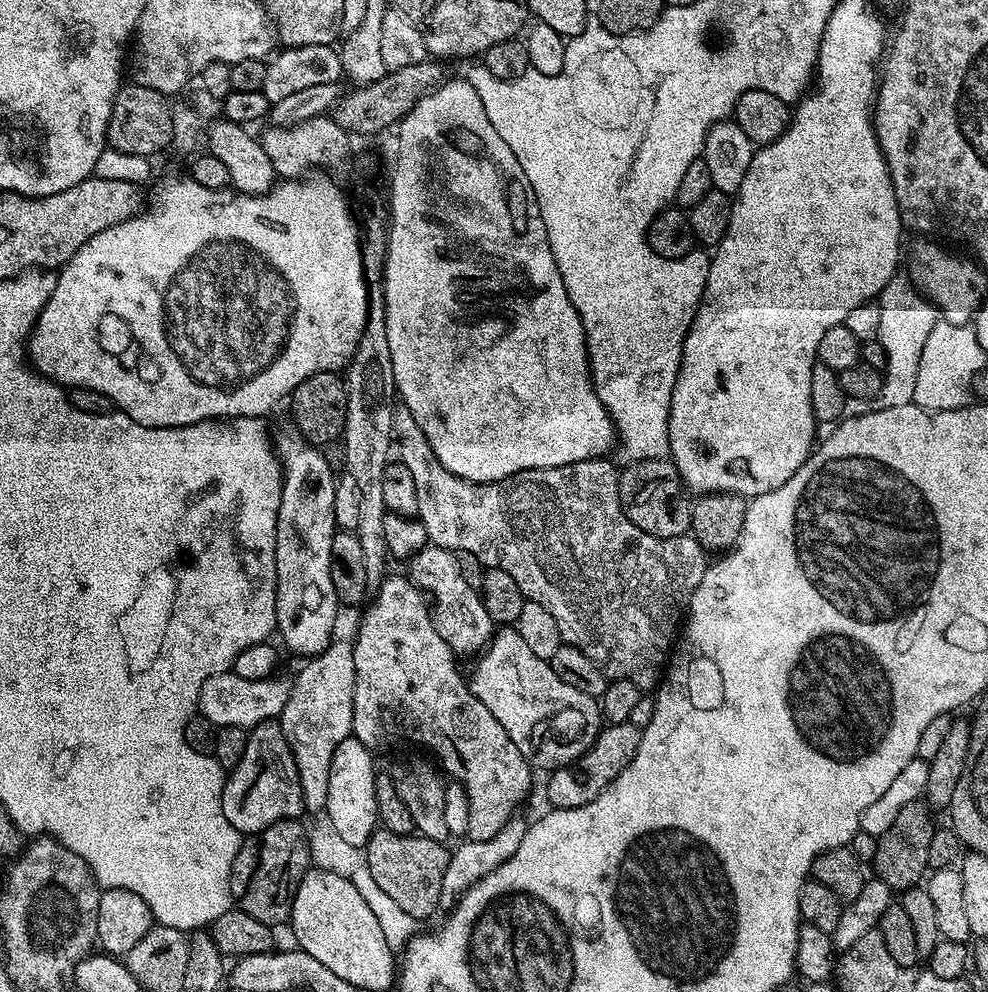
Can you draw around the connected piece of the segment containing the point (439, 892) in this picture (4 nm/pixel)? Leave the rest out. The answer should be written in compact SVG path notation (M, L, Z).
M377 830L368 839L364 854L363 863L370 870L374 882L378 882L378 887L388 897L394 898L394 902L398 902L398 907L406 910L406 914L424 922L427 916L435 914L436 907L441 907L450 855L443 843L419 834L399 836L393 832Z

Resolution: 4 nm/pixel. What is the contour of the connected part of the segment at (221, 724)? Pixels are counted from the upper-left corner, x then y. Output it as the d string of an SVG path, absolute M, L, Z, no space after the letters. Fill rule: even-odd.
M231 670L219 672L214 678L206 678L206 682L202 684L202 694L198 705L199 715L205 716L217 728L251 730L257 728L260 724L275 721L282 714L282 710L288 701L288 695L292 693L292 685L287 679L285 681L276 679L251 680L250 678L238 678L238 674Z

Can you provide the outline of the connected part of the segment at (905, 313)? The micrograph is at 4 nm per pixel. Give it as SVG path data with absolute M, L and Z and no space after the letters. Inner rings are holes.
M898 274L881 290L878 303L882 310L879 342L886 350L887 369L880 391L879 407L906 406L913 403L914 386L926 340L938 321L938 309L907 275Z

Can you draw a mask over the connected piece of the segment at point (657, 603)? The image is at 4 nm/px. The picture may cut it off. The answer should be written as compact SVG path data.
M403 402L397 403L392 409L392 439L399 463L404 464L406 470L410 470L410 475L414 478L414 487L418 490L418 519L422 522L422 526L426 526L426 534L435 547L447 548L448 551L457 554L469 552L488 568L506 570L506 574L510 574L510 578L514 578L514 582L518 582L518 590L522 590L525 600L538 602L538 606L542 606L546 610L550 610L550 614L554 614L554 622L558 622L561 641L582 650L582 654L586 654L586 658L590 658L590 662L597 664L609 681L629 680L641 690L652 690L659 685L665 675L670 653L677 643L678 633L681 631L688 604L692 601L694 590L698 590L698 582L702 582L702 574L708 569L710 563L709 557L701 544L696 541L695 536L685 534L663 540L657 536L646 534L646 530L638 530L638 526L634 526L634 522L630 522L630 518L626 518L624 507L620 501L620 472L608 458L570 462L570 466L558 466L546 470L522 470L496 484L472 484L468 480L450 474L450 470L446 470L446 466L442 466L442 462L438 462L434 450L430 450L430 442L426 438L426 434L422 434L422 426L418 426L418 422L414 422L412 412Z

